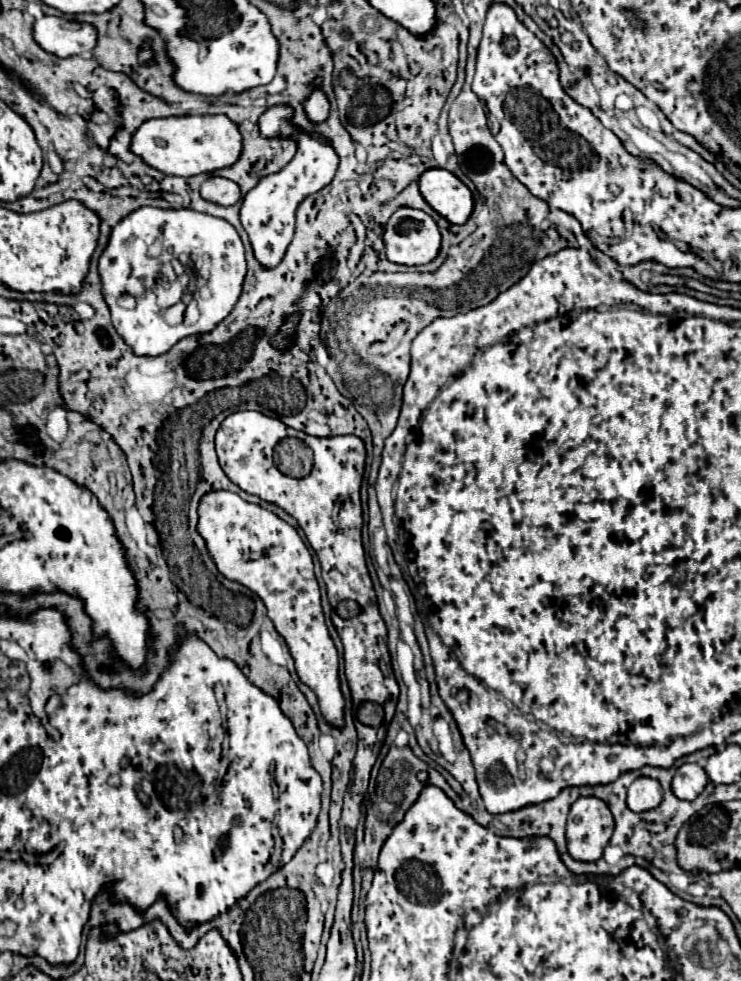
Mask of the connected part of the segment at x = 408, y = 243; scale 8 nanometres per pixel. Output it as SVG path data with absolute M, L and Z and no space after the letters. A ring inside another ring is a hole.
M398 208L390 216L386 230L384 230L384 246L386 246L388 260L396 264L406 264L406 266L432 262L440 250L440 240L442 236L434 218L416 208Z

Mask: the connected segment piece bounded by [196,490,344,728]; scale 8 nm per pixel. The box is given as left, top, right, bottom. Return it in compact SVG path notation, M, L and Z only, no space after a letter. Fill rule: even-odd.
M214 490L198 502L196 530L204 538L218 572L260 596L276 632L290 648L300 682L318 696L324 720L330 726L342 728L344 698L340 689L339 656L326 628L312 556L296 528L280 520L274 512L242 500L234 492Z

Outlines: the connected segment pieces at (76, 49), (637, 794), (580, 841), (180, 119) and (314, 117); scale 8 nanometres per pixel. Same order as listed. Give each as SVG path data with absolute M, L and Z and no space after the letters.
M42 16L34 22L32 30L36 44L58 58L86 54L94 48L94 26L84 22Z
M636 778L628 788L628 808L632 812L648 812L660 806L662 802L662 786L652 778Z
M578 798L568 814L566 842L574 860L594 862L602 858L606 844L614 832L614 818L610 808L594 798Z
M170 116L146 120L132 134L130 150L140 156L150 168L168 176L196 176L232 166L242 152L238 126L228 116Z
M320 76L314 78L310 82L310 86L312 86L312 94L302 102L302 106L304 106L304 112L306 112L310 122L322 124L330 116L330 102L322 90L322 78Z

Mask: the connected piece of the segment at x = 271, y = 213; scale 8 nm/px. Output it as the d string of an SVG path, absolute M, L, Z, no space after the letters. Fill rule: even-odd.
M292 128L292 136L298 142L298 152L292 158L292 162L288 162L280 172L260 178L258 184L242 198L242 208L240 208L240 222L250 236L254 256L266 268L276 266L284 258L286 248L292 242L294 214L298 204L306 196L316 194L324 186L328 186L338 168L338 156L334 154L328 142L316 140L310 134L300 132L298 128Z

